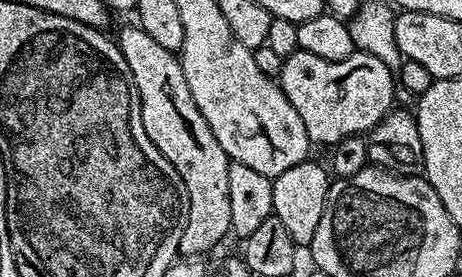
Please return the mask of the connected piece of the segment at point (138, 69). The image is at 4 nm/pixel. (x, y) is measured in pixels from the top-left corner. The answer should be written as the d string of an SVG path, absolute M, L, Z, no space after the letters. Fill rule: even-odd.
M131 23L118 36L118 44L122 55L126 59L128 69L132 73L132 82L138 87L140 96L140 114L142 127L146 127L146 135L162 151L166 159L182 175L182 183L186 183L188 196L188 218L182 231L179 256L184 259L196 259L200 253L208 252L218 244L224 236L229 236L232 224L230 223L230 187L226 182L230 175L230 164L226 151L222 151L222 143L214 139L214 131L210 131L210 123L202 119L202 111L198 111L198 103L194 103L194 95L190 95L190 87L186 87L186 75L180 66L180 58L173 50L162 47L139 24Z

